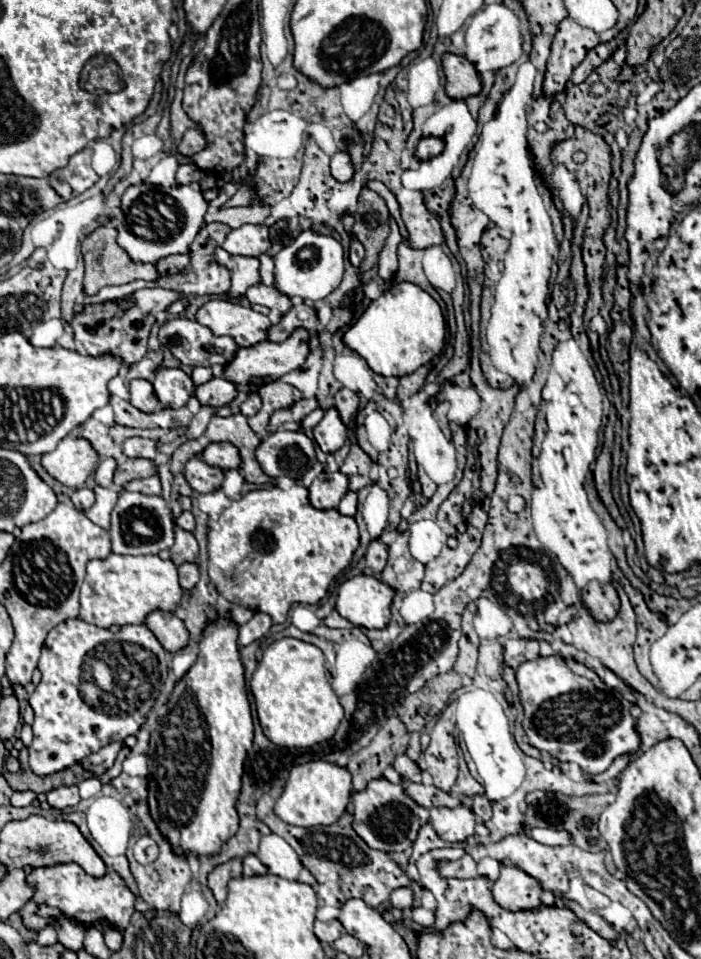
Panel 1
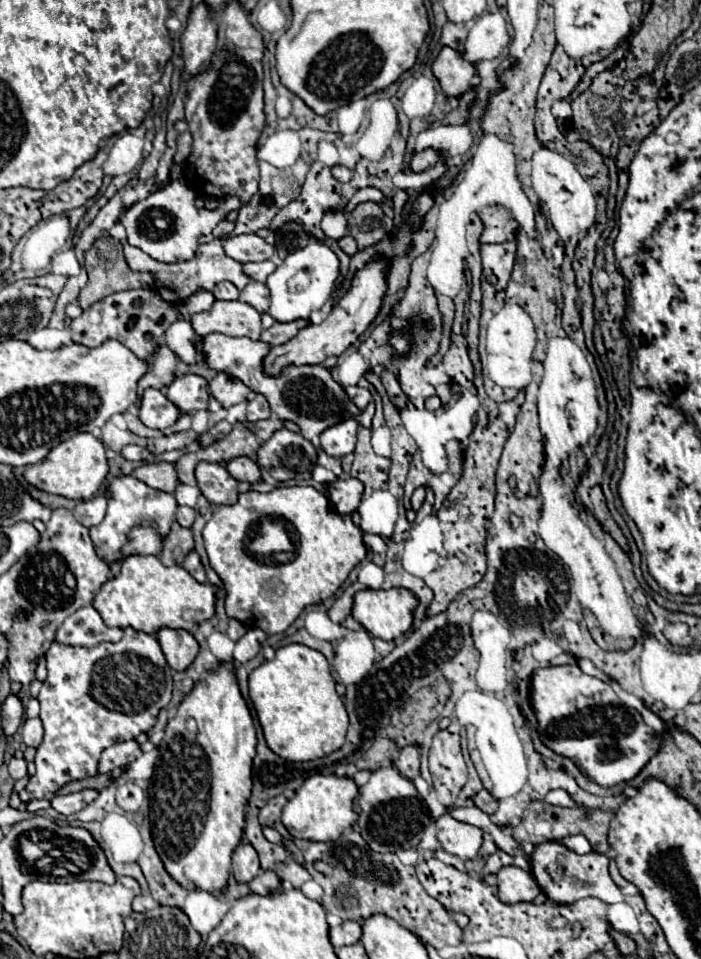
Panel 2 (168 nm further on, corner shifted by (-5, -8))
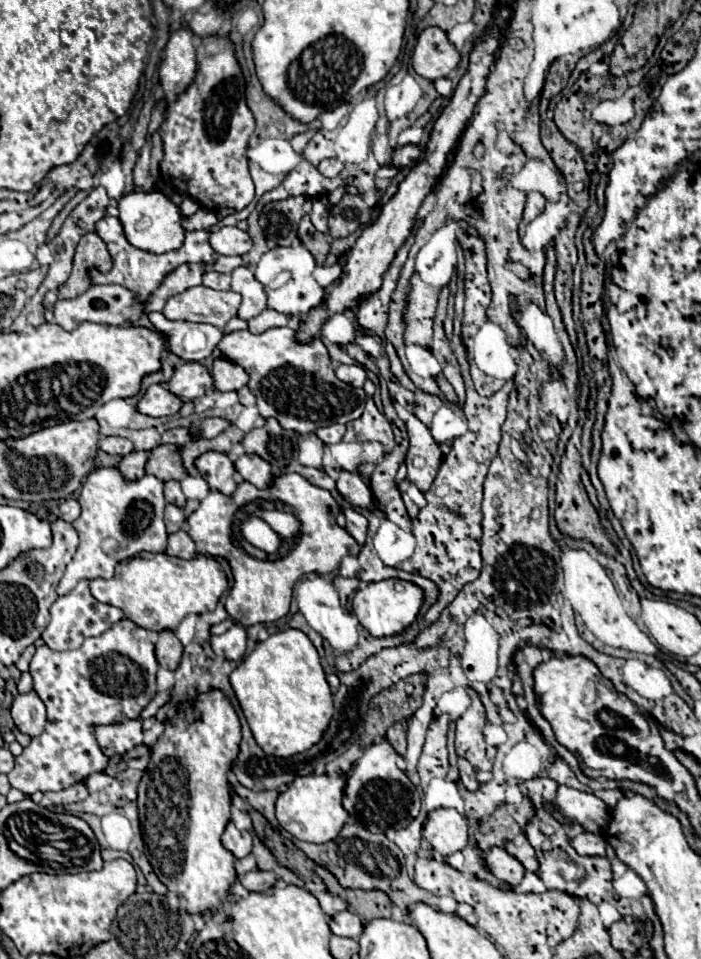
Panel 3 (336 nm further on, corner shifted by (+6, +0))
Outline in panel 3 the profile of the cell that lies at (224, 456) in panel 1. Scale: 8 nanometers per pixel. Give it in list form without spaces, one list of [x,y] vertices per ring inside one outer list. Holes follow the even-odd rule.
[[[242,454],[234,460],[234,466],[236,466],[236,472],[250,484],[258,486],[258,488],[266,488],[270,486],[270,480],[272,480],[272,466],[262,460],[260,456],[256,454]]]

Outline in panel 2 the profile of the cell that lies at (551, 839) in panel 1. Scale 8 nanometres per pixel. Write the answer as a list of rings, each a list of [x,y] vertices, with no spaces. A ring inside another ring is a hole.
[[[577,834],[577,836],[571,836],[571,838],[565,838],[565,840],[561,840],[569,850],[575,850],[577,854],[589,854],[589,852],[593,852],[593,848],[591,848],[591,844],[587,842],[587,838],[585,836],[581,836],[581,834]]]

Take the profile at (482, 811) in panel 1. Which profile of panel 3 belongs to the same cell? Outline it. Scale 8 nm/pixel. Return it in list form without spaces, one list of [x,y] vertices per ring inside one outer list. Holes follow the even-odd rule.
[[[458,758],[458,768],[460,768],[460,782],[468,792],[476,792],[480,788],[478,780],[476,780],[476,772],[472,768],[472,764],[464,758]]]

